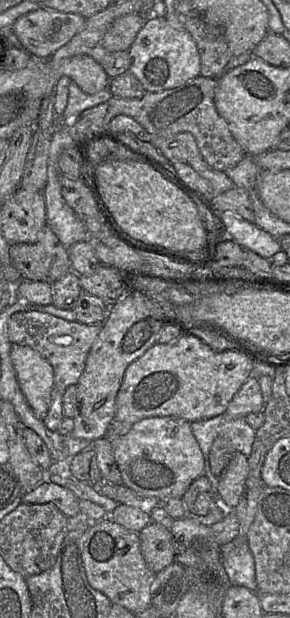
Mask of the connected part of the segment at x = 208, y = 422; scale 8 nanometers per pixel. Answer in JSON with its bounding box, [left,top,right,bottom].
[191,413,256,490]

